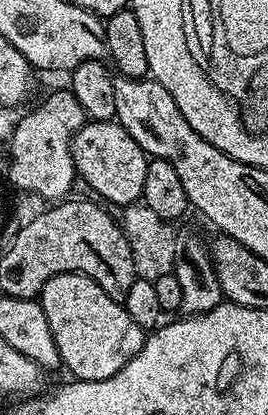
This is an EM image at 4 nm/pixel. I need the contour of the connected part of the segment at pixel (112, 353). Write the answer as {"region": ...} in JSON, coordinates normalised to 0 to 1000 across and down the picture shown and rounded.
{"region":[[[228,660],[194,665],[179,684],[164,684],[149,711],[149,730],[164,757],[179,766],[179,783],[194,795],[194,812],[209,824],[209,839],[224,839],[231,882],[261,889],[280,913],[299,920],[354,920],[358,916],[403,916],[403,906],[433,906],[507,848],[522,848],[537,822],[537,798],[515,788],[507,771],[478,761],[459,730],[418,723],[373,684],[358,684],[328,665],[310,660]]]}

